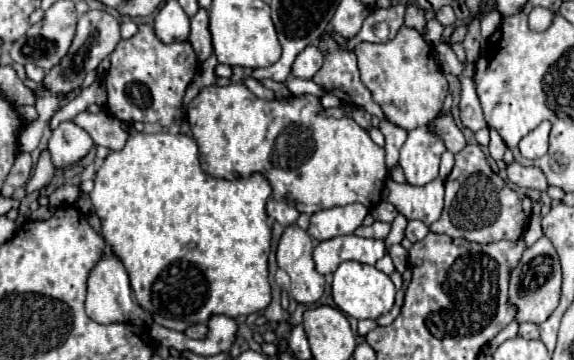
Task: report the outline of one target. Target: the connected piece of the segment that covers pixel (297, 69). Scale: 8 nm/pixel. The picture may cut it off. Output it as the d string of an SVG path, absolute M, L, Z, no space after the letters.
M308 45L294 61L292 65L292 73L300 79L312 79L312 75L322 67L324 63L324 55L318 49L318 45Z

